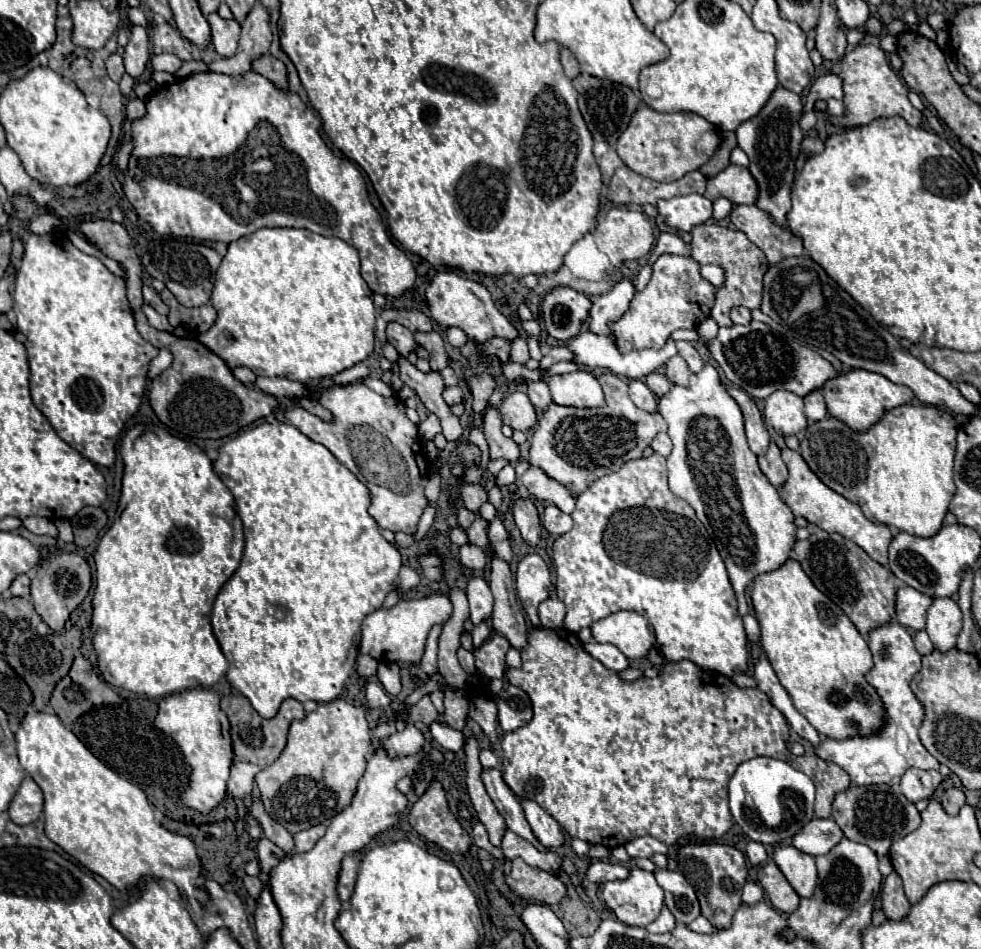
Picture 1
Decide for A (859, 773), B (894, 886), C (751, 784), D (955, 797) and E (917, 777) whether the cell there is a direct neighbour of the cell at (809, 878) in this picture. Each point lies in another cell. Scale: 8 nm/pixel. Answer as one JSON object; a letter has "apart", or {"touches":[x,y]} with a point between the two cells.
{"A":"apart","B":"apart","C":{"touches":[780,844]},"D":"apart","E":"apart"}

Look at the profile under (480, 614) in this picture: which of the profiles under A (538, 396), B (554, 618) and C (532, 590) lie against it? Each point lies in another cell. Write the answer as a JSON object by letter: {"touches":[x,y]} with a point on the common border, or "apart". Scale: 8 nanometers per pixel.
{"A":"apart","B":"apart","C":"apart"}

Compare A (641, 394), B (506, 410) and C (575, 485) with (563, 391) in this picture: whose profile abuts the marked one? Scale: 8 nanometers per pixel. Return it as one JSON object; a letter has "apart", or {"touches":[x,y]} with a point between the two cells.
{"A":"apart","B":"apart","C":{"touches":[588,406]}}

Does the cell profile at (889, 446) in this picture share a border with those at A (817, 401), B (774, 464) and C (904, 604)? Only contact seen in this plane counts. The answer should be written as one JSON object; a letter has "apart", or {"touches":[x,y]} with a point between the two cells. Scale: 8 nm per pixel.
{"A":{"touches":[819,419]},"B":"apart","C":"apart"}

